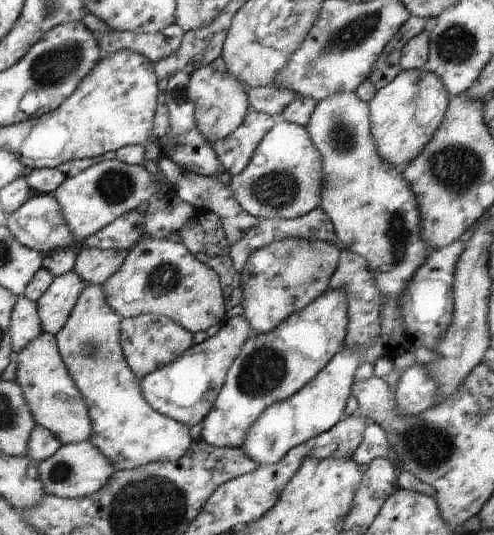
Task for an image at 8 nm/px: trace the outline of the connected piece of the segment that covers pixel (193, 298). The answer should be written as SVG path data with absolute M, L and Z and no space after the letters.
M144 236L131 247L125 262L119 270L115 271L115 274L111 275L111 278L107 279L107 282L104 282L102 287L107 304L122 318L136 317L141 314L163 314L193 335L196 332L205 332L215 324L221 325L228 311L226 299L223 296L223 286L215 270L195 258L184 244L169 240L157 240Z

